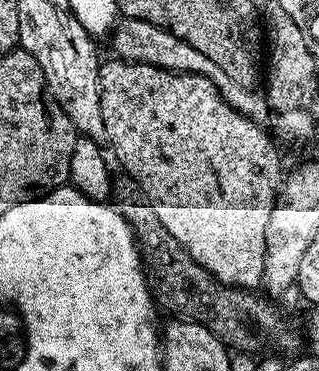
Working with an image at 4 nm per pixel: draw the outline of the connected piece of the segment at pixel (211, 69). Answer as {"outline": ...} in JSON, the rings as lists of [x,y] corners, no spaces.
{"outline":[[[124,18],[117,23],[111,33],[111,40],[112,48],[116,51],[113,53],[119,59],[127,60],[129,64],[149,64],[167,72],[189,72],[190,74],[205,76],[220,92],[223,100],[234,110],[241,112],[242,115],[249,116],[257,122],[264,122],[264,119],[270,115],[267,99],[261,93],[259,96],[256,90],[234,82],[234,78],[230,78],[230,74],[226,74],[226,70],[222,70],[222,66],[210,62],[210,58],[206,58],[206,54],[201,54],[199,50],[194,50],[194,46],[190,46],[190,42],[180,40],[164,28],[154,26],[145,20]]]}

